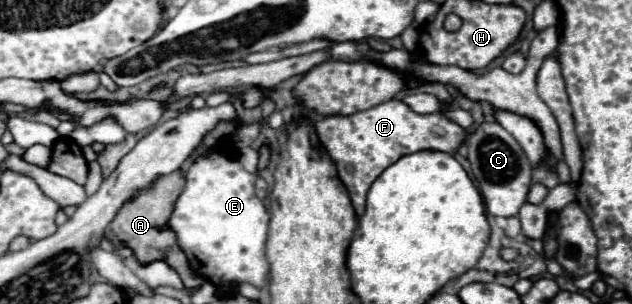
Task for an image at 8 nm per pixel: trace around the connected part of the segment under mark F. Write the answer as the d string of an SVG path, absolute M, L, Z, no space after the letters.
M390 99L386 103L380 103L372 109L348 117L338 115L338 117L320 119L314 123L314 129L320 139L320 145L328 151L330 159L336 163L338 179L348 189L350 201L358 217L364 213L366 193L370 185L388 165L398 161L402 155L416 153L422 149L438 149L438 151L454 153L466 141L468 135L458 123L450 121L444 113L420 115L414 113L400 99Z

